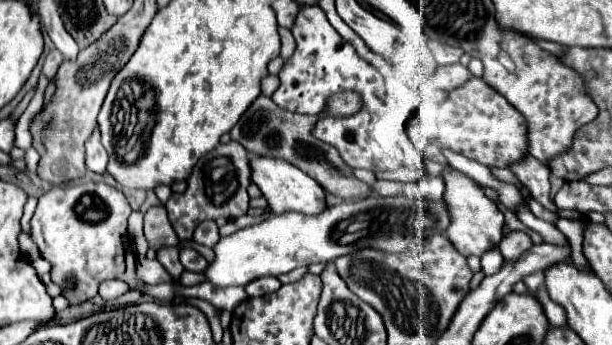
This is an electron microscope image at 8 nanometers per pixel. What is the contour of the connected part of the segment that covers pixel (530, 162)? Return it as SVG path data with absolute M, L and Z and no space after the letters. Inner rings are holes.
M525 157L521 165L511 165L511 171L523 183L523 187L529 189L535 201L539 201L545 209L558 215L559 208L549 199L549 177L547 177L549 169L547 167L539 165L535 157Z

